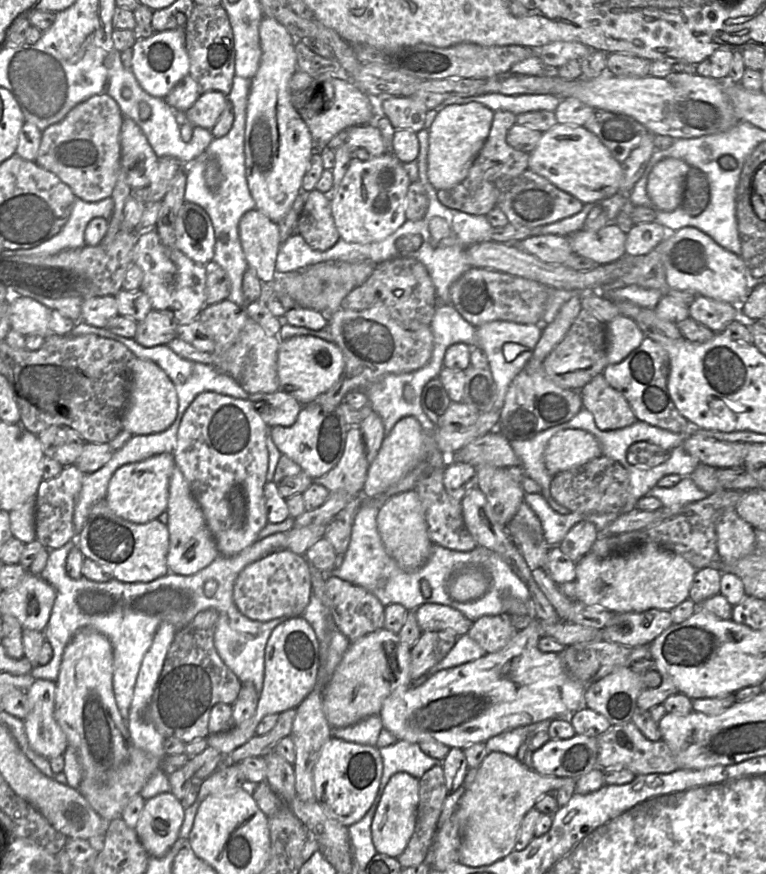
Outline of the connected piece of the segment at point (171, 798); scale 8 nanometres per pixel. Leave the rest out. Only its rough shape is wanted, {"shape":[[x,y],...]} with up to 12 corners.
{"shape":[[171,792],[146,800],[135,827],[149,854],[179,838],[185,807]]}

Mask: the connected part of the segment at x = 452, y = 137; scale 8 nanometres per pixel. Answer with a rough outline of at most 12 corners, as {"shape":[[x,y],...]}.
{"shape":[[448,105],[429,128],[427,177],[437,191],[466,178],[494,111]]}

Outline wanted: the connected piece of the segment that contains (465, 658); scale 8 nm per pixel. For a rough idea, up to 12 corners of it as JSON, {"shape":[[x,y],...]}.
{"shape":[[468,633],[449,653],[411,682],[420,686],[436,672],[475,661],[485,650]]}

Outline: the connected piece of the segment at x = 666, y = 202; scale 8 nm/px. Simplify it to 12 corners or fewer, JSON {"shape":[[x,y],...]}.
{"shape":[[673,157],[654,165],[646,189],[657,209],[679,206],[689,168]]}

